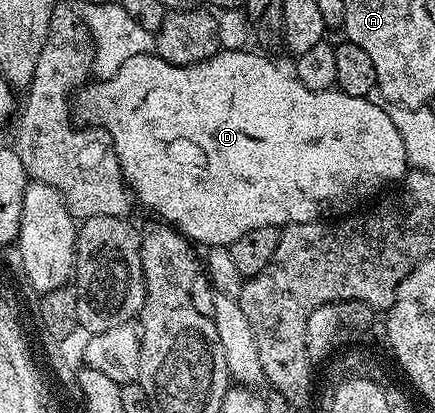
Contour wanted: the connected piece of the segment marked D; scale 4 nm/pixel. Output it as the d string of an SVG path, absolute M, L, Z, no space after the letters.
M221 50L213 58L189 66L173 66L150 52L137 54L129 58L129 62L121 66L121 70L117 70L113 79L99 80L80 87L79 97L77 92L73 100L74 115L78 119L80 116L83 119L80 121L84 125L98 126L111 135L123 171L123 179L127 181L127 187L133 193L134 199L138 203L140 200L149 211L156 212L159 215L156 217L162 223L170 224L176 232L186 236L188 241L195 243L196 240L207 248L227 248L233 242L237 242L241 234L249 234L249 230L257 230L266 224L276 226L313 224L322 217L319 216L322 212L328 212L331 215L328 217L331 218L342 217L354 209L351 208L354 204L369 199L374 192L382 193L388 186L402 181L409 171L405 145L387 108L374 105L366 96L350 96L338 90L325 92L309 90L309 86L296 80L290 71L282 72L271 61L274 59L270 55L259 50L249 51Z

